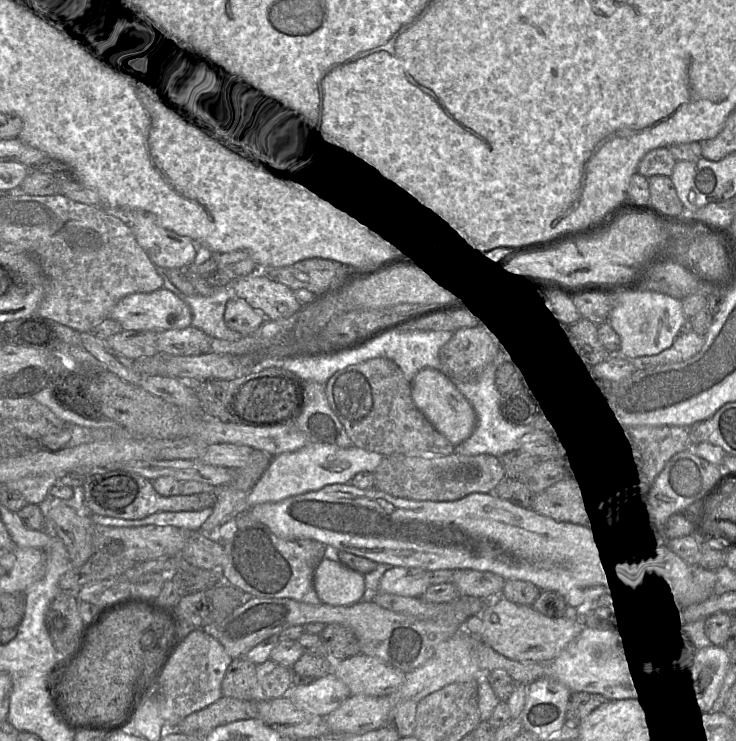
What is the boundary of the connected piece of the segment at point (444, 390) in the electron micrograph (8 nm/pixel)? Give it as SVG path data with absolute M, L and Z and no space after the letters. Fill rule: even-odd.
M431 367L423 368L411 381L411 394L418 410L454 447L470 437L476 425L475 411L456 383L444 373Z

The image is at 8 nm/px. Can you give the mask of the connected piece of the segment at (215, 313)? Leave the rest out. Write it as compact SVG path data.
M156 266L159 275L163 278L164 285L163 288L170 290L175 295L184 300L187 305L190 307L192 312L192 323L191 326L200 329L206 333L211 338L216 338L219 340L226 340L229 342L234 342L240 340L242 336L240 333L230 330L224 321L224 312L227 306L227 303L232 300L234 297L233 283L230 285L222 286L216 289L216 292L209 297L202 296L200 294L195 294L191 296L184 295L179 291L175 285L172 283L168 276L168 272L165 268Z

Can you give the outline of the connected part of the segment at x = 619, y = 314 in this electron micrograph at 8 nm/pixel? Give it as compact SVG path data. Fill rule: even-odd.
M635 284L617 290L608 297L614 297L614 308L607 318L607 323L620 337L618 353L627 359L656 355L668 349L688 325L682 300L669 295L641 290Z

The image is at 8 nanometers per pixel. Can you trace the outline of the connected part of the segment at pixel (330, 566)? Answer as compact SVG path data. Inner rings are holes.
M324 558L315 569L313 585L322 604L350 606L363 600L365 577L340 562Z

